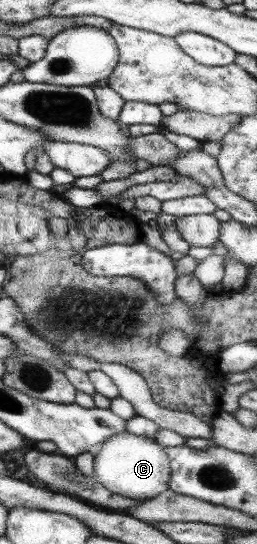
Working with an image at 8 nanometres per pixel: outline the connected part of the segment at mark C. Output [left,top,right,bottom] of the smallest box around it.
[94,431,169,501]

